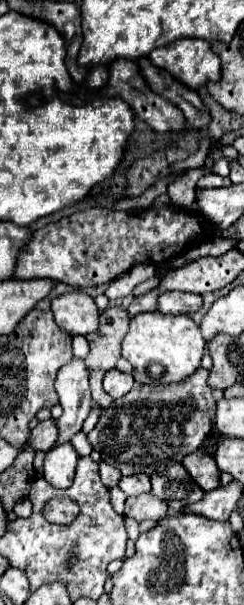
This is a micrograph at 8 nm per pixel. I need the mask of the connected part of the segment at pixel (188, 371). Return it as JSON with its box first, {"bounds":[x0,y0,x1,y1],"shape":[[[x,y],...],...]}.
{"bounds":[123,312,205,386],"shape":[[[161,312],[137,314],[131,320],[129,332],[123,340],[123,358],[133,366],[133,378],[137,384],[159,386],[185,380],[191,376],[203,358],[205,340],[201,338],[201,328],[189,316],[173,316]]]}

